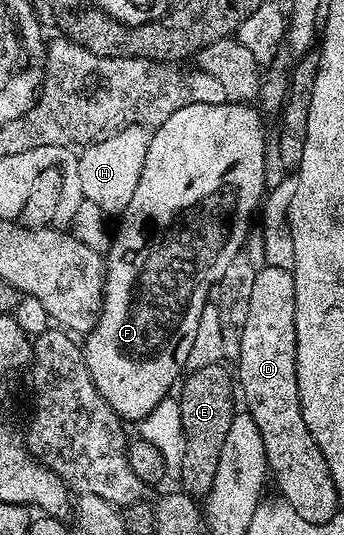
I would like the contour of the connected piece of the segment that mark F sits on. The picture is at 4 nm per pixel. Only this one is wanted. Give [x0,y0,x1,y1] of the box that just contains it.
[82,103,270,421]

